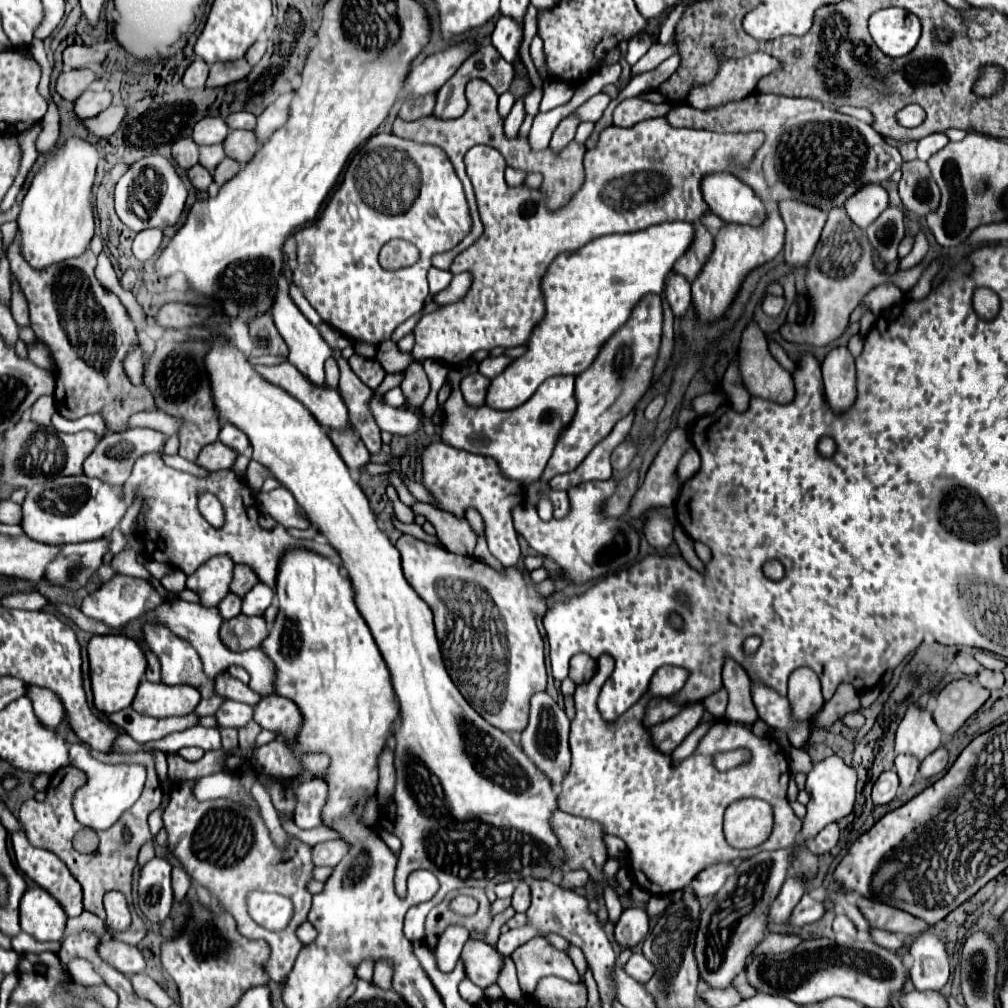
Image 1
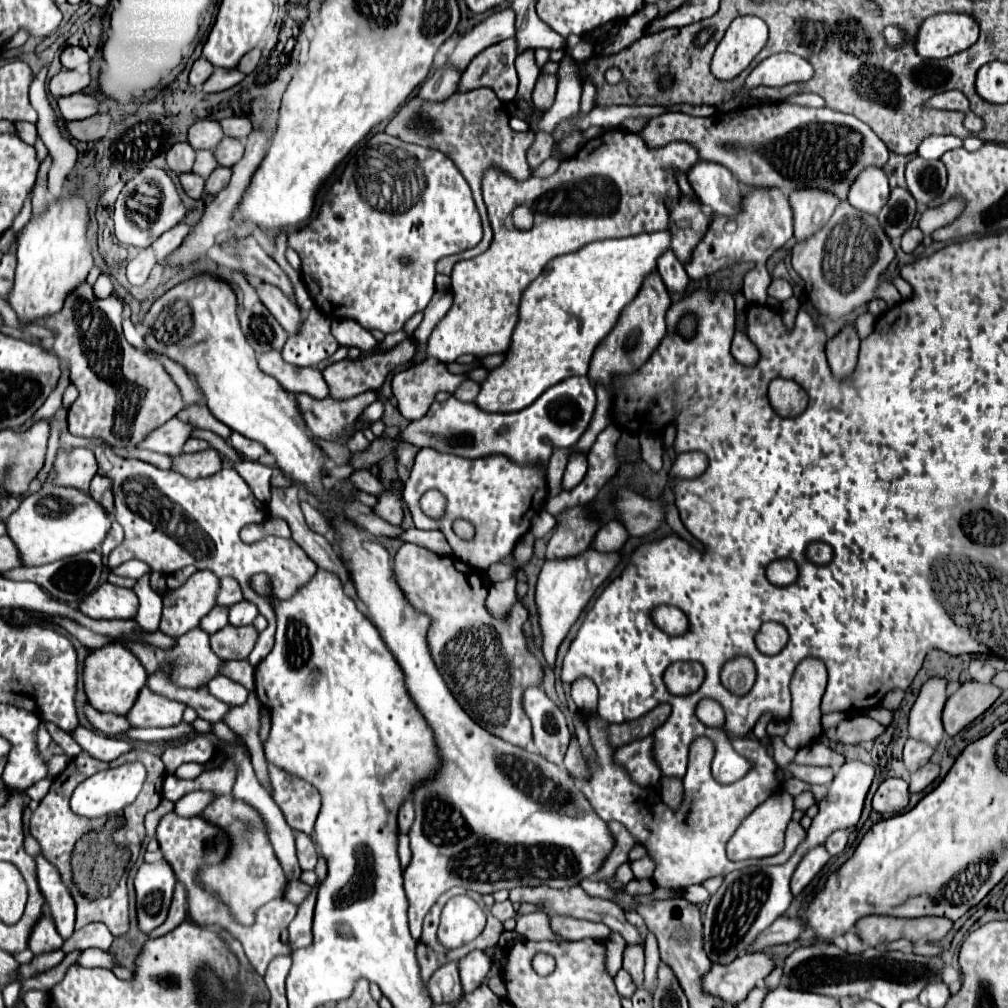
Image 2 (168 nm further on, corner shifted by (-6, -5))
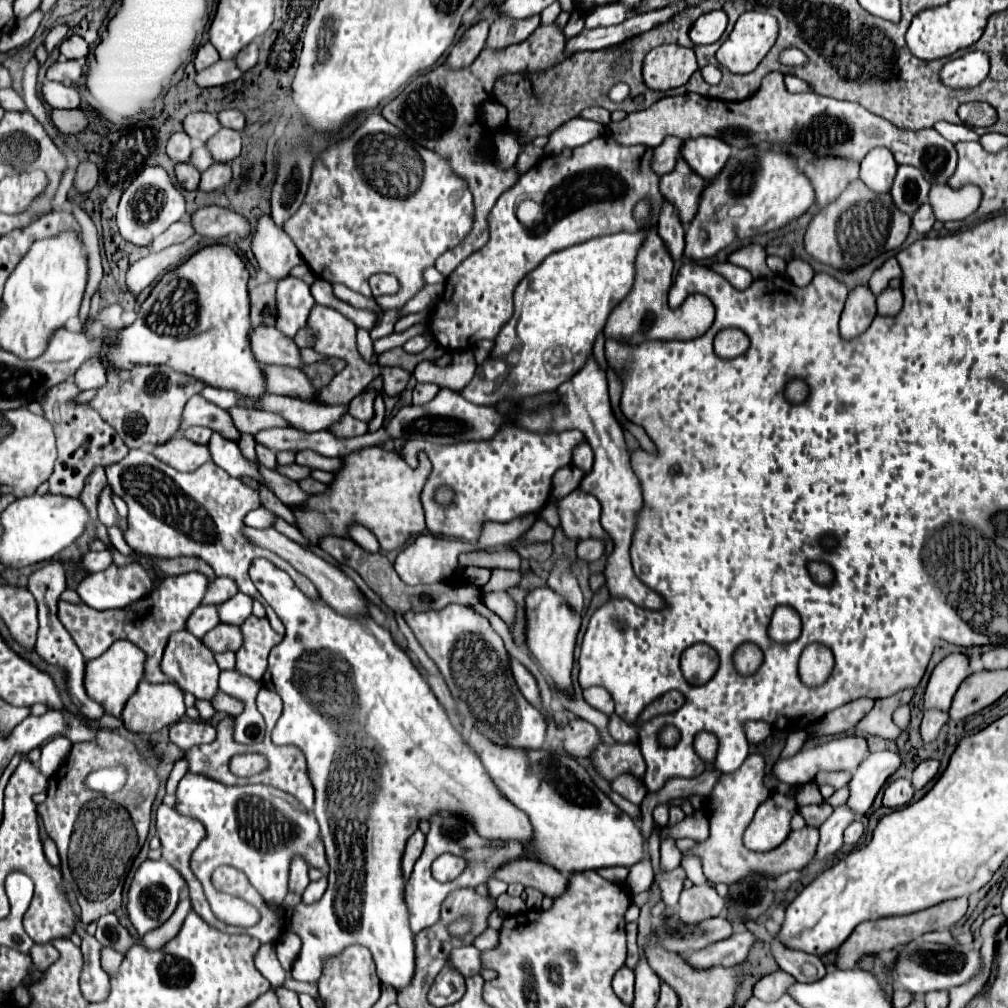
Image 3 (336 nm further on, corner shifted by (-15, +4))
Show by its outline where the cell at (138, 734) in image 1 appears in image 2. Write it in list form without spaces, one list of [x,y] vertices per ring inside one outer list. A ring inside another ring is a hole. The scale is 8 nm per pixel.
[[[84,705],[84,715],[92,727],[96,727],[98,731],[102,731],[110,737],[122,735],[126,729],[130,729],[130,723],[124,717],[118,717],[112,713],[100,713],[100,711],[92,709],[90,705]]]

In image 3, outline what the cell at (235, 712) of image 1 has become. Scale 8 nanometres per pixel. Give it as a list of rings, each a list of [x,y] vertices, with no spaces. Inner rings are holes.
[[[181,630],[177,634],[173,634],[167,642],[163,660],[161,660],[161,670],[163,674],[167,674],[183,692],[193,694],[197,700],[209,700],[215,698],[215,694],[219,692],[219,666],[213,658],[213,652],[193,634],[189,634],[187,630]],[[203,668],[207,668],[207,672],[203,674]]]

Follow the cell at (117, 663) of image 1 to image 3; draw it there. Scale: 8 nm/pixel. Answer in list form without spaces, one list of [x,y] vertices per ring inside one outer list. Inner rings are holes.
[[[127,640],[113,642],[107,652],[103,652],[99,658],[87,662],[87,668],[85,668],[87,694],[93,700],[97,700],[99,704],[103,704],[107,714],[121,716],[125,702],[131,698],[131,694],[135,694],[137,684],[143,680],[143,662],[145,662],[145,654],[139,650],[139,646],[135,646]]]

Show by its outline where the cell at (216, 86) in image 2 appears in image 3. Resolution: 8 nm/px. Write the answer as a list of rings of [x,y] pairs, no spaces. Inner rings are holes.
[[[219,60],[215,62],[215,66],[209,66],[207,70],[197,74],[197,84],[203,88],[211,88],[211,86],[223,86],[229,82],[235,82],[237,78],[241,78],[241,70],[235,66],[235,60],[227,62],[227,60]]]

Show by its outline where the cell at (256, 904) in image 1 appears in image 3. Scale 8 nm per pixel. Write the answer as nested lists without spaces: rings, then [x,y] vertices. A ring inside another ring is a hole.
[[[187,772],[177,788],[177,812],[193,816],[203,822],[207,830],[207,840],[203,840],[191,856],[191,870],[205,888],[205,896],[211,904],[213,914],[235,926],[255,926],[259,922],[259,912],[249,902],[223,894],[215,890],[211,874],[215,868],[229,864],[247,874],[249,882],[257,892],[273,904],[281,904],[287,896],[287,876],[289,862],[295,852],[307,852],[307,862],[313,868],[323,868],[325,848],[319,836],[319,824],[313,812],[303,810],[299,802],[291,796],[265,786],[265,784],[245,784],[245,786],[227,786],[205,774]]]

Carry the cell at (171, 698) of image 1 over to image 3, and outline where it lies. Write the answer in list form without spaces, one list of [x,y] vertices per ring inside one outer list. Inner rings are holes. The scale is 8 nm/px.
[[[139,682],[137,692],[123,708],[123,724],[131,732],[157,732],[185,716],[183,690],[171,682]]]

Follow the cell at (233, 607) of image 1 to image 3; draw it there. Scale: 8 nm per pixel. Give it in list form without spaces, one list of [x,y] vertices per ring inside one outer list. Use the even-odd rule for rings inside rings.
[[[207,604],[207,606],[199,606],[199,610],[191,614],[191,618],[187,620],[187,630],[193,636],[203,638],[217,624],[219,624],[219,608],[213,604]]]

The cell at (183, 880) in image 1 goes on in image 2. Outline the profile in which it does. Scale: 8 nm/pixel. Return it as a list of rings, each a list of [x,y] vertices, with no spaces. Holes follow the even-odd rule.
[[[178,883],[176,889],[174,889],[172,907],[170,907],[170,913],[168,913],[166,921],[164,921],[160,927],[156,927],[148,937],[150,937],[150,939],[162,937],[162,935],[166,935],[168,931],[172,931],[174,927],[178,927],[184,919],[186,919],[186,891],[184,891],[184,887]]]

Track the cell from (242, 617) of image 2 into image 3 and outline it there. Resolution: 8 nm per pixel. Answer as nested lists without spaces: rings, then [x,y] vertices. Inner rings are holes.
[[[237,592],[233,598],[229,598],[219,606],[219,618],[225,624],[241,626],[251,616],[251,608],[253,608],[253,598],[243,592]]]

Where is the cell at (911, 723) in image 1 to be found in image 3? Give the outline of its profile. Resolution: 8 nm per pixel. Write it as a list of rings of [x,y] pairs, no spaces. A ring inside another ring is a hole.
[[[949,654],[935,666],[925,690],[925,698],[923,698],[923,704],[927,710],[935,708],[941,712],[949,712],[951,700],[959,684],[969,674],[967,666],[969,666],[969,660],[965,654]]]

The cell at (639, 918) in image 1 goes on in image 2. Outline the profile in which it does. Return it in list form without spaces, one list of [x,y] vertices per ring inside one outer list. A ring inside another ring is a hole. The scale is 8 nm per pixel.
[[[628,945],[624,951],[624,969],[630,973],[636,987],[644,983],[644,949]]]

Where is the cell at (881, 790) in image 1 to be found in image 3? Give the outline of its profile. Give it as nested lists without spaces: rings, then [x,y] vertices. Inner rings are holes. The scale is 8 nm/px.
[[[897,778],[893,782],[889,782],[889,786],[885,788],[885,794],[883,794],[883,806],[889,806],[889,808],[901,808],[901,806],[907,806],[913,798],[915,790],[911,786],[911,780],[907,778]]]

